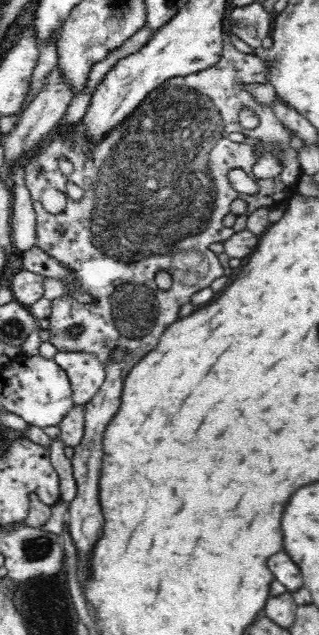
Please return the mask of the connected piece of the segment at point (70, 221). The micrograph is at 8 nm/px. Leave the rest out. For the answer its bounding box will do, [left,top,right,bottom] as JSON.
[24,35,303,587]

